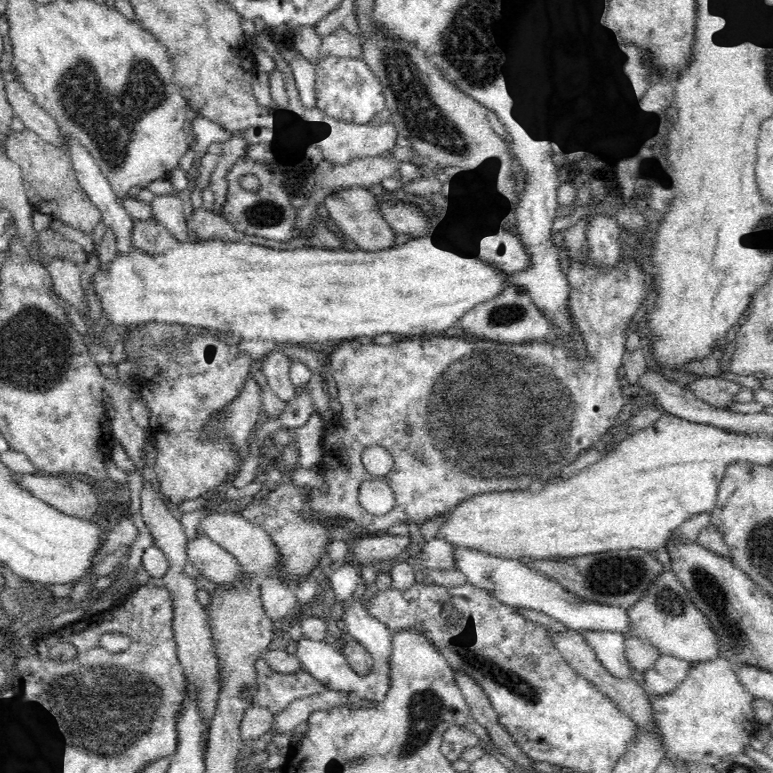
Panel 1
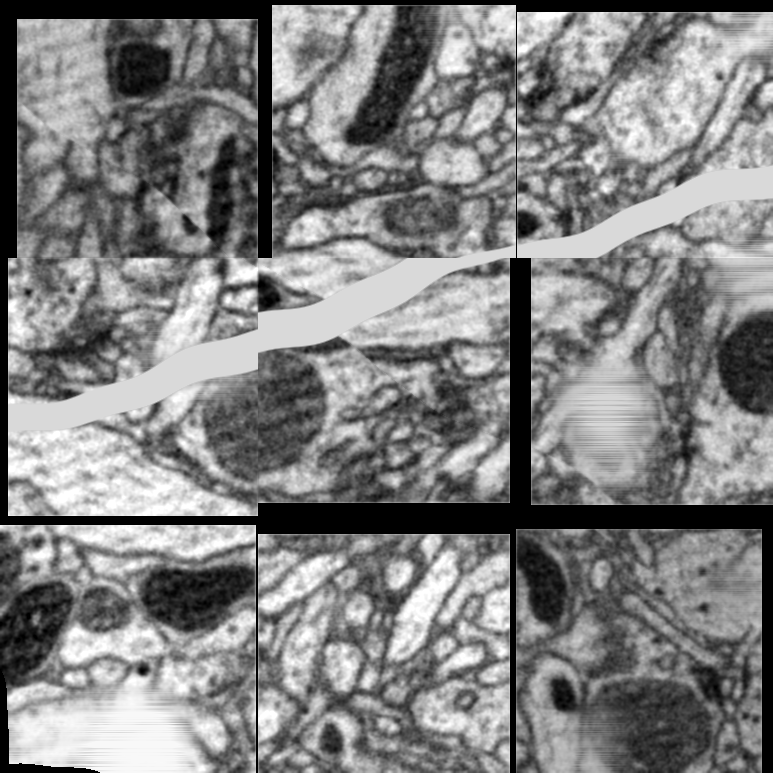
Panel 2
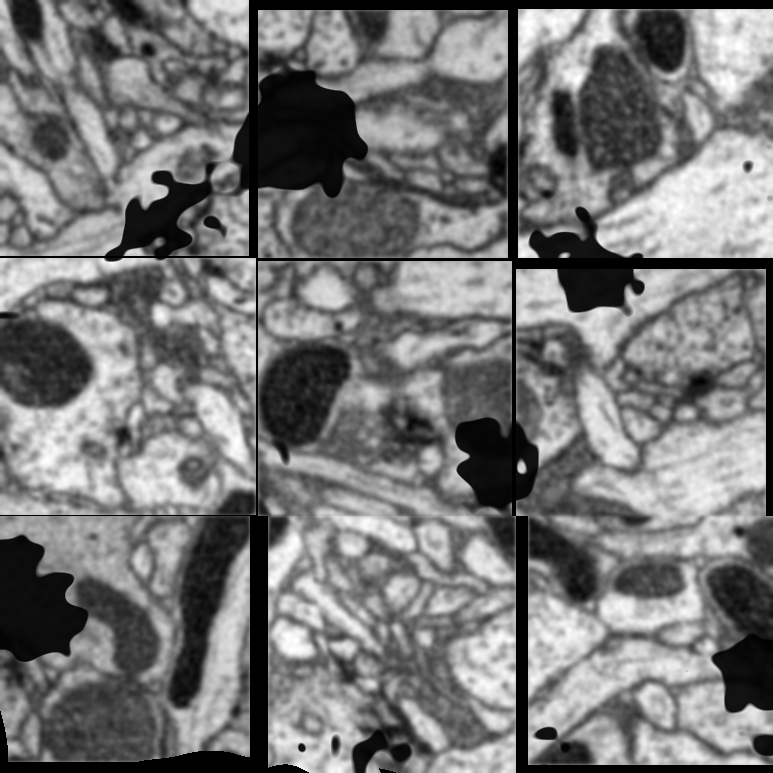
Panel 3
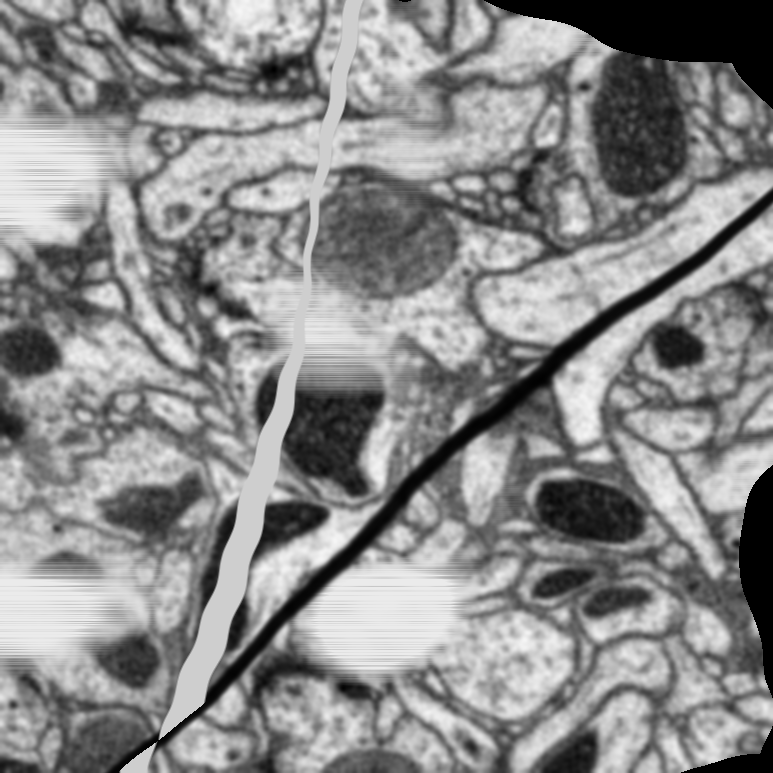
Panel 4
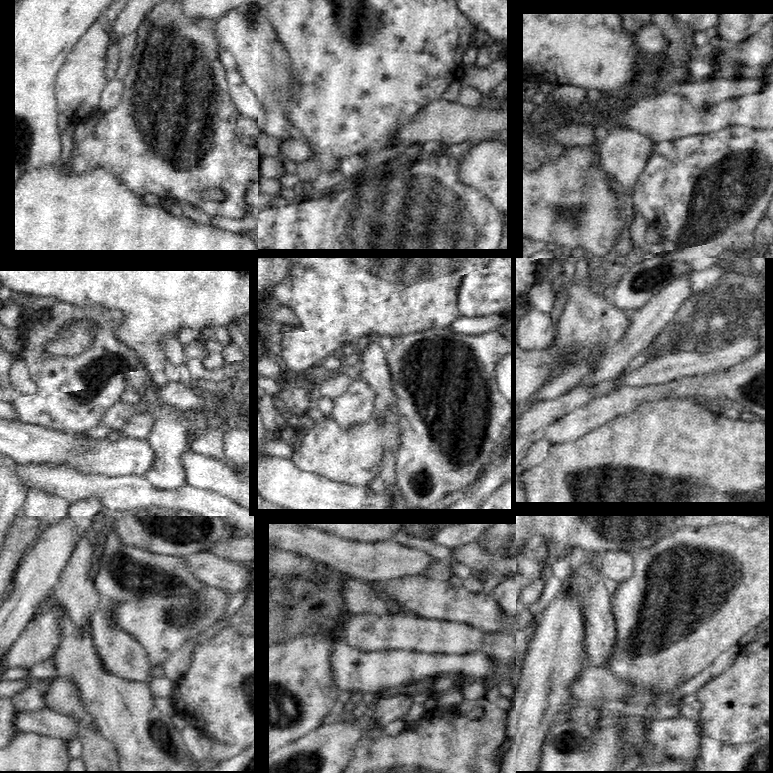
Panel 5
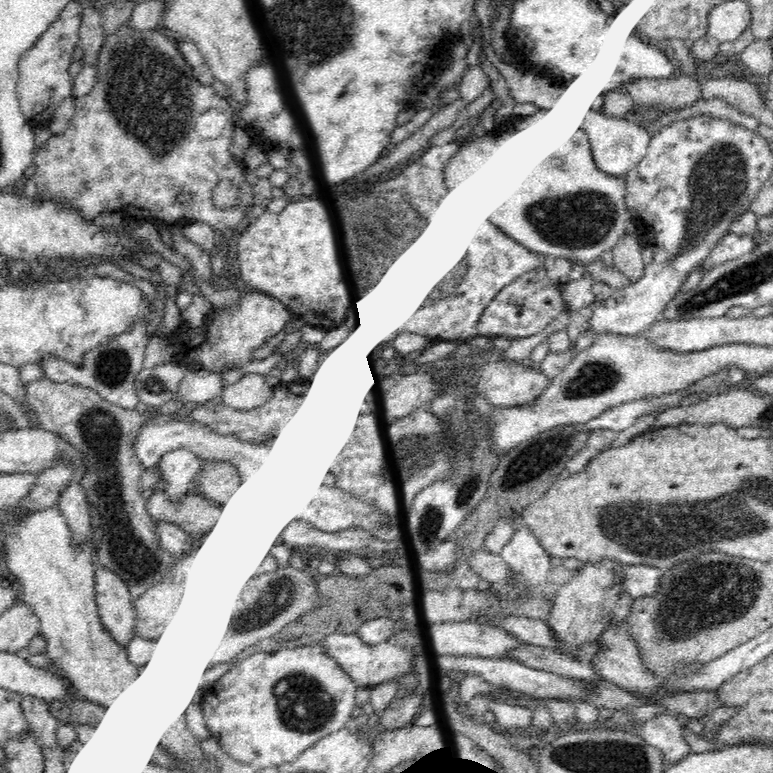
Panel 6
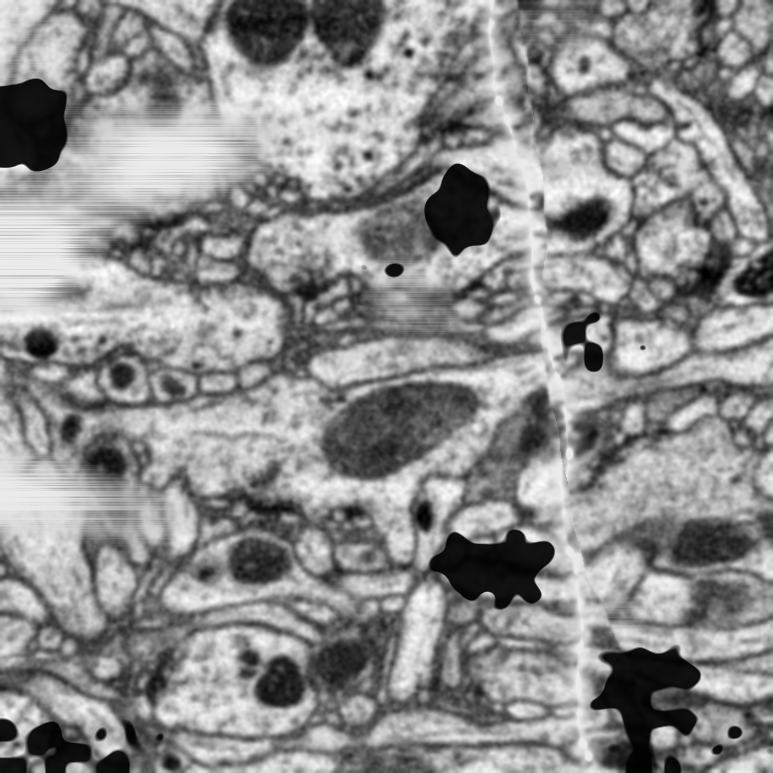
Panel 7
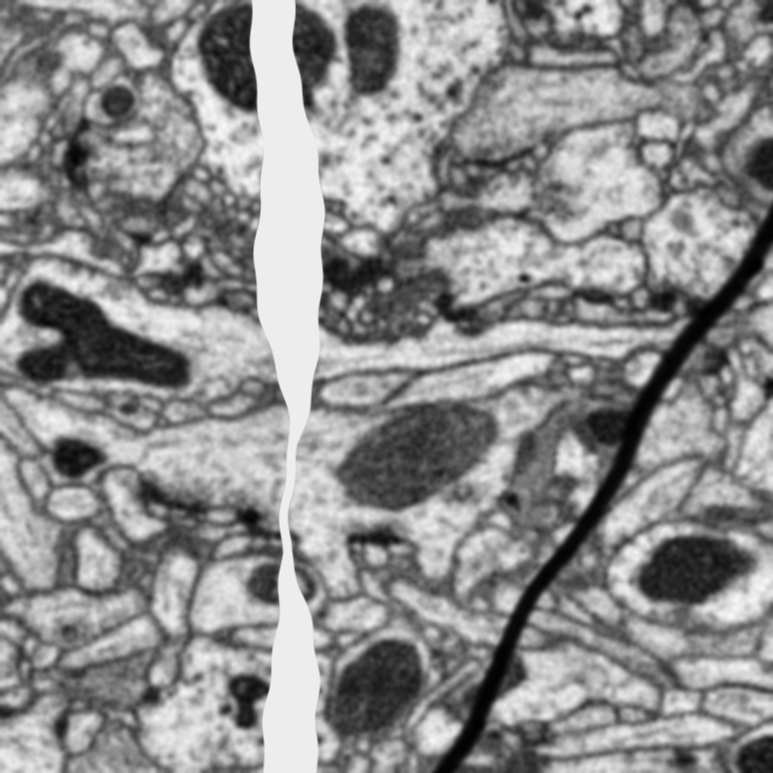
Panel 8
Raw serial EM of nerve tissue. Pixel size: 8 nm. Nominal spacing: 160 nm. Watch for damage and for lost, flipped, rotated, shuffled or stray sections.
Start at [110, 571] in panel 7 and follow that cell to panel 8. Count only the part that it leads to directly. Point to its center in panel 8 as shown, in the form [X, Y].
[97, 566]

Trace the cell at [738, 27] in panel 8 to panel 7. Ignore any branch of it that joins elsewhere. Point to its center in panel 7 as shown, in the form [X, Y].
[751, 19]

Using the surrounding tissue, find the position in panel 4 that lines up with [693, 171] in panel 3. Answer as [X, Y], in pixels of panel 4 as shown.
[716, 189]

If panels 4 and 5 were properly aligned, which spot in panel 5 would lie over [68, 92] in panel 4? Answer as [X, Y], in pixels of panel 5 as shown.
[710, 104]

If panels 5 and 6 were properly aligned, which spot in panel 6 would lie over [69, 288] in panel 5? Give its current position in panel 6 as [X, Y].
[68, 266]

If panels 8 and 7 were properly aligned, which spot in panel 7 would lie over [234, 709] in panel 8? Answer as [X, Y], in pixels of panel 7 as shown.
[244, 684]

